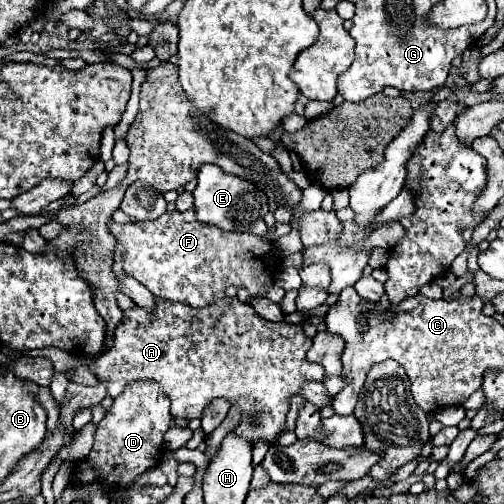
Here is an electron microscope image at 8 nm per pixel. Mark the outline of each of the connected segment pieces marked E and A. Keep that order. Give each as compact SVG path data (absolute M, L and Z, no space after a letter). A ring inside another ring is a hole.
M201 165L193 197L195 197L197 221L201 221L203 225L215 225L223 231L253 233L257 237L269 239L269 229L263 221L265 213L269 211L267 197L253 183L239 179L239 177L233 177L233 175L227 175L217 165Z
M217 291L213 295L213 303L201 309L189 307L185 303L165 301L161 297L155 297L155 307L151 311L133 305L123 313L121 323L115 329L113 347L101 357L95 357L87 367L99 381L107 383L107 393L111 397L119 397L125 385L133 381L157 381L161 385L161 391L171 399L173 417L201 419L203 409L213 399L223 397L241 411L241 421L233 433L255 445L259 439L265 443L275 443L285 431L289 399L301 391L303 383L323 381L323 367L307 361L305 357L309 347L311 339L301 333L299 325L289 325L285 321L271 323L257 315L249 303Z

